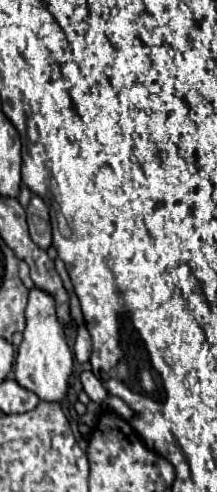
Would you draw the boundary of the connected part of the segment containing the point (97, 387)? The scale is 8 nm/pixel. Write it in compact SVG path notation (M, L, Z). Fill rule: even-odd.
M84 371L84 373L80 375L80 379L82 379L82 385L84 385L86 395L88 395L94 403L102 403L102 401L108 397L102 381L100 381L98 377L94 377L92 371Z

